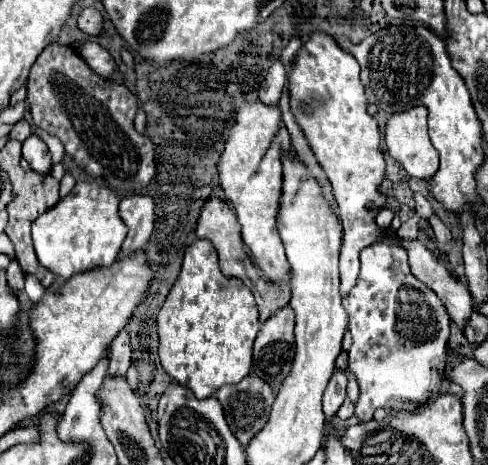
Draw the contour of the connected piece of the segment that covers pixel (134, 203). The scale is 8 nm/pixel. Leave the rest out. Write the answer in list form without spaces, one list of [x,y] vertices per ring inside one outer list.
[[[148,194],[124,196],[120,202],[120,218],[128,226],[128,236],[122,244],[120,256],[128,256],[146,246],[154,228],[156,202]]]

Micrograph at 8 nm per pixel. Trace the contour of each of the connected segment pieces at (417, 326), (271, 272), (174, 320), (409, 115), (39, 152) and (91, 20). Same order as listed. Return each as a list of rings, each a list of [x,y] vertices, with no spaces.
[[[378,242],[376,246],[368,246],[360,252],[360,264],[362,268],[356,286],[348,292],[348,296],[342,302],[350,314],[350,334],[354,340],[348,352],[350,370],[356,374],[360,386],[360,398],[356,402],[354,416],[360,422],[364,422],[372,420],[376,408],[406,412],[428,404],[428,400],[432,400],[434,394],[438,394],[446,368],[450,316],[442,302],[436,298],[436,294],[432,294],[432,290],[428,290],[422,282],[412,278],[408,268],[408,254],[404,254],[400,246],[392,246],[390,242]]]
[[[246,102],[234,118],[234,124],[228,132],[220,162],[218,162],[218,184],[236,210],[238,222],[242,226],[242,238],[252,252],[252,258],[268,280],[288,282],[288,262],[284,256],[284,246],[276,230],[276,210],[282,186],[282,162],[280,148],[272,146],[272,138],[280,134],[282,114],[278,106],[256,102]]]
[[[196,240],[192,246],[188,246],[180,276],[172,286],[166,302],[162,304],[156,322],[158,322],[158,336],[160,336],[158,356],[162,368],[182,386],[188,386],[192,392],[196,392],[196,398],[208,398],[220,386],[236,384],[250,374],[252,344],[260,326],[258,308],[250,289],[240,280],[230,280],[220,272],[218,254],[208,240]]]
[[[414,106],[410,110],[392,114],[388,118],[386,130],[384,130],[388,154],[394,160],[398,160],[410,176],[422,178],[422,180],[428,180],[438,170],[438,154],[436,154],[436,148],[432,146],[432,142],[428,138],[428,122],[426,122],[426,118],[428,118],[428,110],[424,110],[424,106]]]
[[[32,134],[24,144],[22,144],[22,156],[28,160],[30,168],[38,174],[48,174],[52,170],[52,158],[46,148],[46,144]]]
[[[86,8],[78,16],[78,28],[88,36],[98,36],[102,30],[102,14],[96,8]]]

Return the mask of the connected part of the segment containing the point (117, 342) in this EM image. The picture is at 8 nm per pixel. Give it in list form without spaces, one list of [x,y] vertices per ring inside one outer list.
[[[122,328],[118,332],[118,336],[112,340],[110,344],[112,350],[112,358],[110,358],[110,372],[112,374],[126,374],[128,366],[130,366],[130,336],[128,336],[128,328]]]

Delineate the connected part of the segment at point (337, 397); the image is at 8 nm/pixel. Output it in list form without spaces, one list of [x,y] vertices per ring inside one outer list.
[[[338,370],[332,374],[328,388],[324,392],[324,414],[326,414],[328,424],[330,424],[332,416],[338,412],[338,408],[342,406],[344,398],[346,398],[346,376],[342,370]]]

